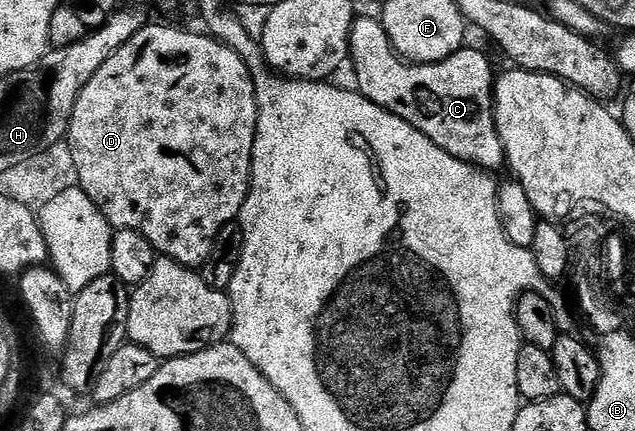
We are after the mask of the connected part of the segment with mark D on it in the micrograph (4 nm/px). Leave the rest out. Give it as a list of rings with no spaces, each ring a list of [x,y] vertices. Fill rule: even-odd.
[[[147,23],[146,27],[141,28],[128,43],[120,46],[120,50],[116,50],[116,54],[112,54],[112,58],[108,58],[108,62],[104,62],[100,70],[96,70],[88,86],[84,86],[72,110],[68,133],[72,157],[79,174],[78,187],[84,190],[84,194],[88,194],[88,198],[92,198],[92,202],[96,202],[96,206],[102,211],[110,227],[115,230],[139,232],[144,238],[148,238],[148,242],[154,247],[159,257],[174,260],[178,264],[184,264],[193,269],[209,261],[214,254],[214,245],[229,229],[226,227],[233,220],[235,223],[242,215],[246,195],[250,192],[252,146],[258,125],[254,77],[251,76],[248,66],[244,66],[240,54],[233,52],[227,44],[215,40],[209,34],[199,32],[185,32],[182,28],[169,28],[166,24]]]

